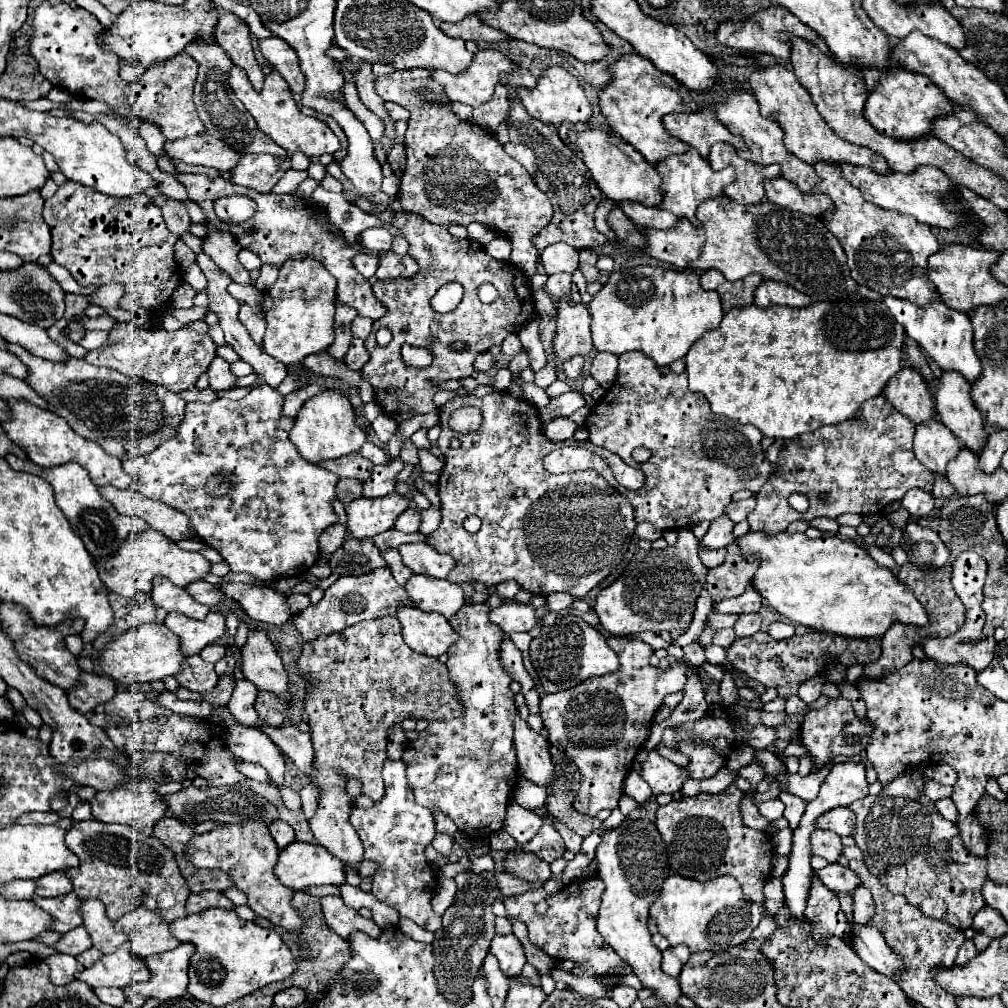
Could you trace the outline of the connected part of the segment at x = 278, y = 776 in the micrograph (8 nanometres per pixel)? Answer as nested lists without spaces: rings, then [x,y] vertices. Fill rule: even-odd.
[[[234,726],[224,730],[224,742],[236,758],[260,764],[268,770],[270,778],[278,786],[284,784],[284,756],[278,746],[274,746],[274,742],[262,734],[262,730],[250,726]]]

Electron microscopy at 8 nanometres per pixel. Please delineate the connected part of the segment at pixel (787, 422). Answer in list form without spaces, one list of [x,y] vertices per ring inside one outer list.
[[[852,294],[846,298],[846,302],[834,306],[830,302],[818,302],[806,308],[790,308],[790,306],[746,306],[740,310],[730,310],[724,314],[720,326],[708,334],[704,334],[700,340],[692,344],[692,348],[686,354],[686,374],[690,380],[690,390],[700,392],[710,402],[710,408],[714,414],[728,416],[730,420],[736,420],[740,424],[754,424],[764,436],[770,438],[794,438],[804,432],[812,432],[826,424],[840,424],[846,420],[852,420],[858,416],[862,404],[870,398],[876,398],[886,388],[888,380],[900,372],[902,368],[902,344],[904,344],[904,330],[894,322],[894,316],[886,310],[884,302],[872,302],[860,294]]]

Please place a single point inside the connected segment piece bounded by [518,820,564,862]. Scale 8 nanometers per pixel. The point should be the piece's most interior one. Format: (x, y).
(547, 845)

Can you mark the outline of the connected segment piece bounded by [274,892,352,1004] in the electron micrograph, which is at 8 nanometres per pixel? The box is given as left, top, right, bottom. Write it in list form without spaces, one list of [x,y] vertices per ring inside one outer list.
[[[296,892],[294,898],[294,908],[300,910],[300,914],[304,916],[306,924],[302,928],[302,932],[286,932],[282,928],[274,928],[282,940],[286,942],[286,946],[292,950],[294,958],[296,958],[296,970],[290,978],[286,978],[280,988],[290,988],[290,986],[298,986],[304,988],[308,994],[308,1002],[318,1002],[320,996],[326,994],[326,986],[330,982],[334,982],[334,978],[338,978],[338,974],[342,972],[342,966],[350,960],[350,942],[346,942],[344,938],[338,938],[338,934],[334,934],[334,930],[330,930],[330,926],[326,926],[326,922],[322,920],[322,904],[320,898],[306,894],[306,892]]]

